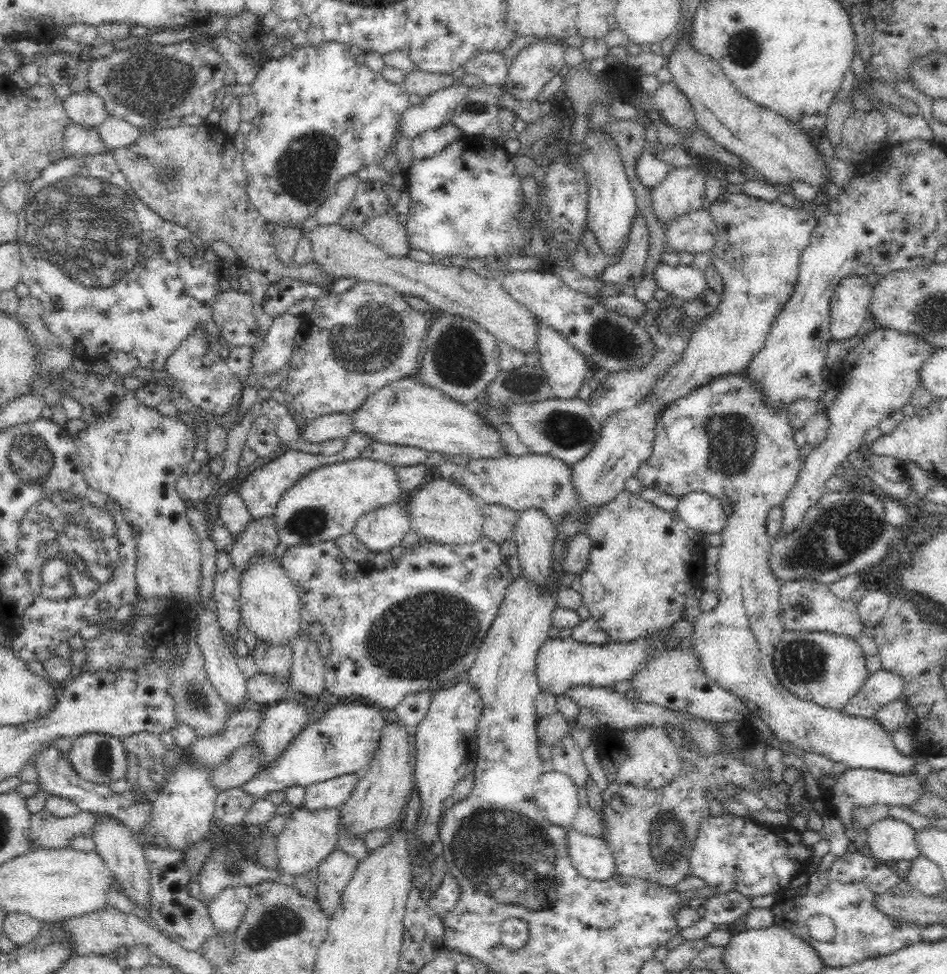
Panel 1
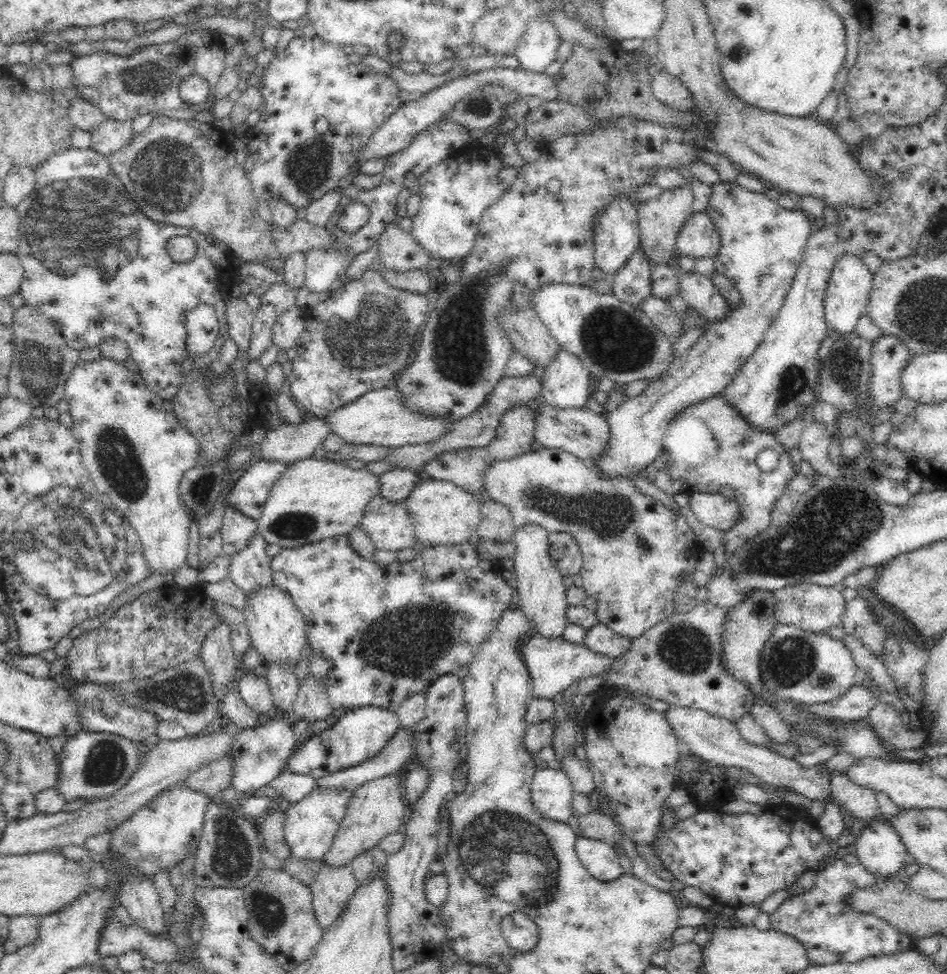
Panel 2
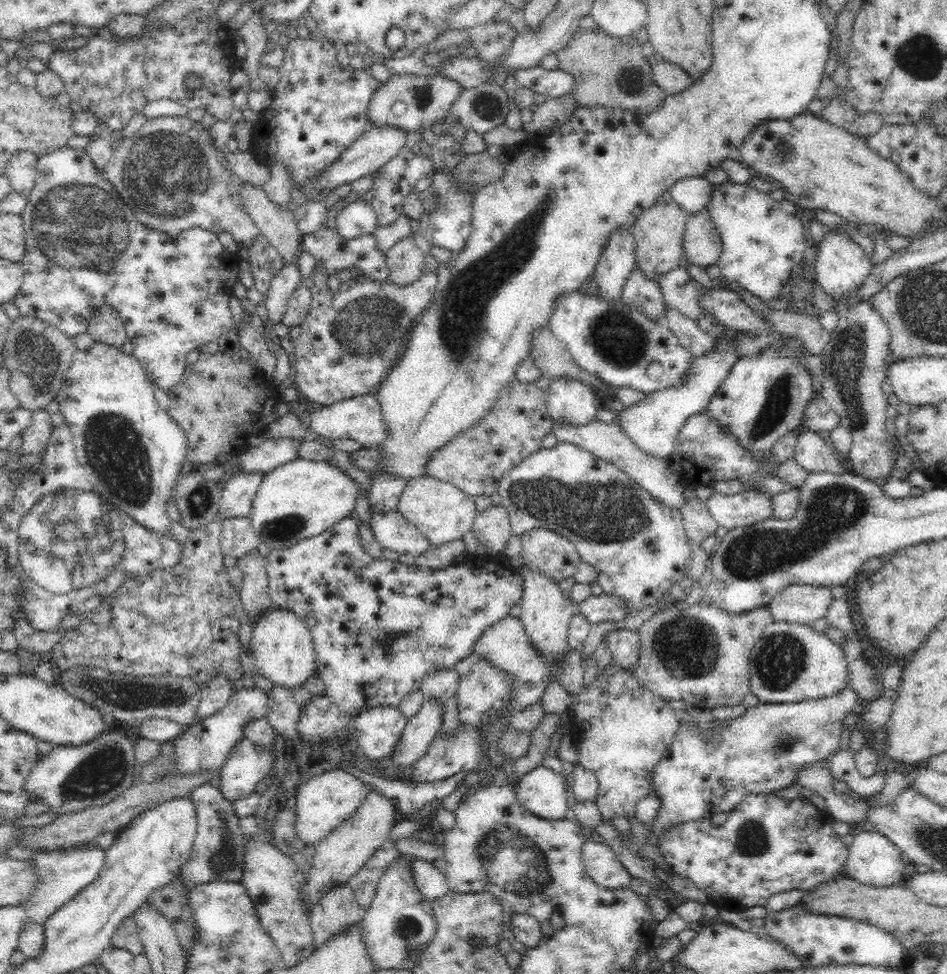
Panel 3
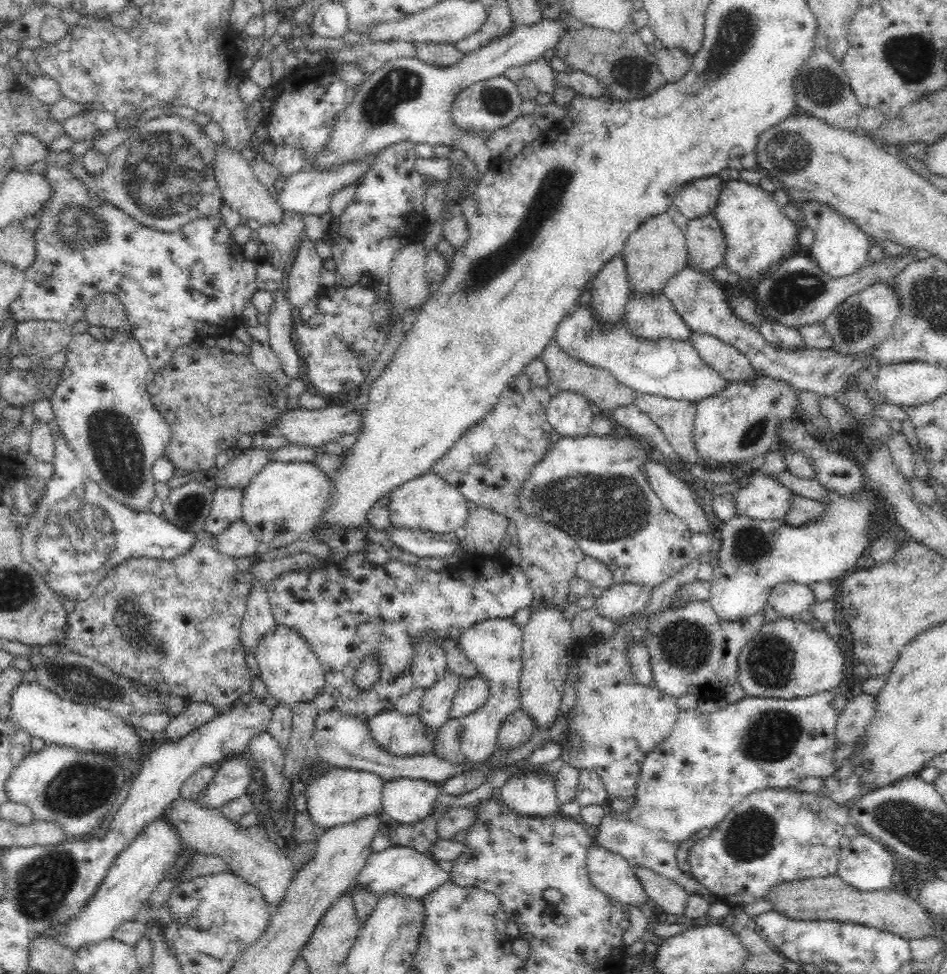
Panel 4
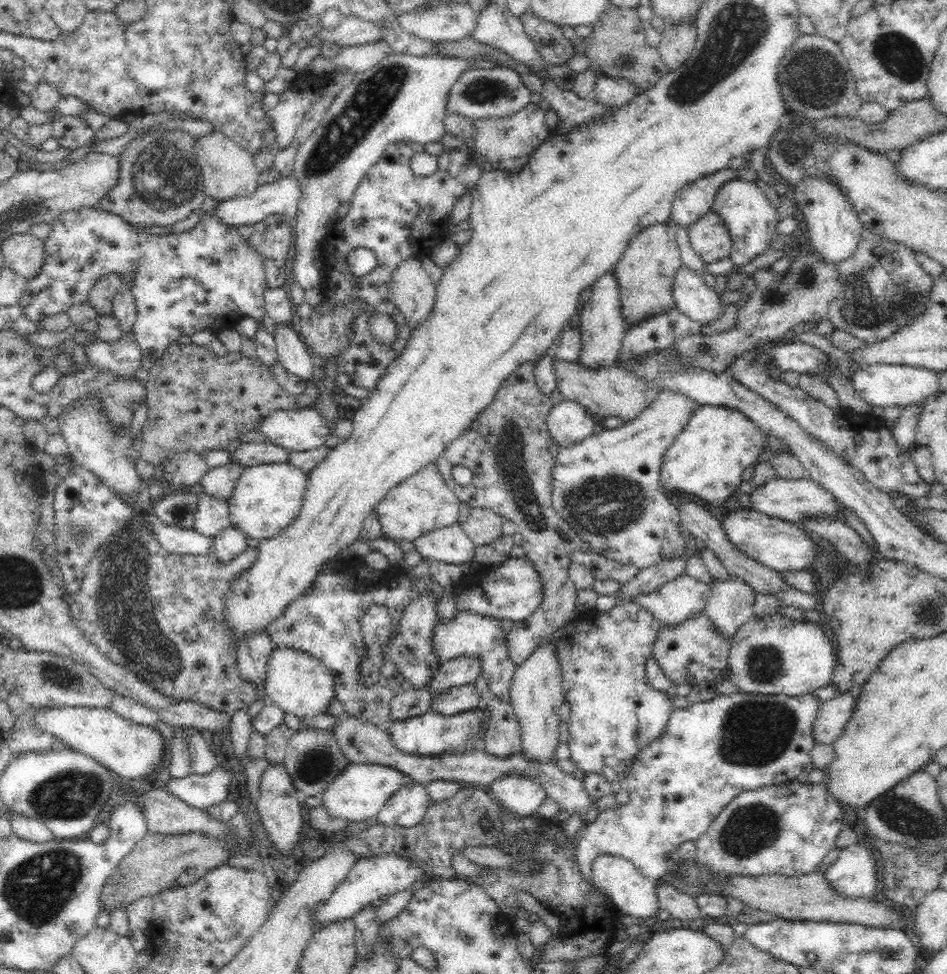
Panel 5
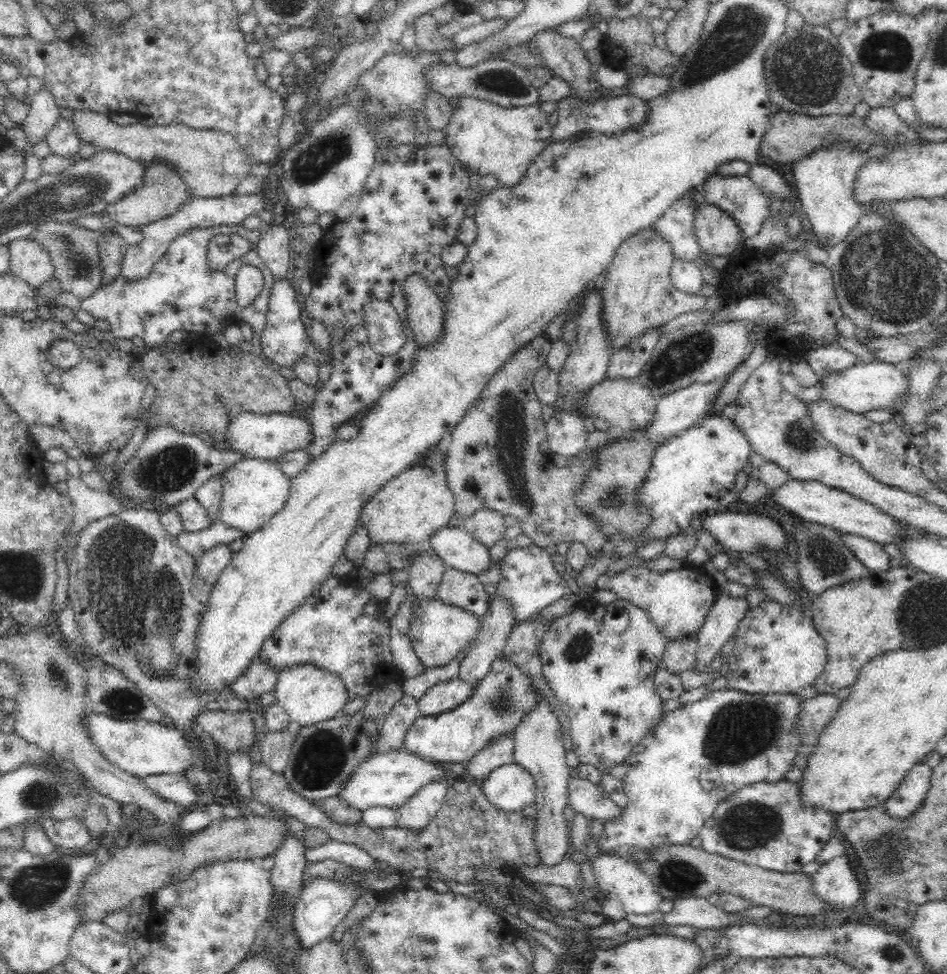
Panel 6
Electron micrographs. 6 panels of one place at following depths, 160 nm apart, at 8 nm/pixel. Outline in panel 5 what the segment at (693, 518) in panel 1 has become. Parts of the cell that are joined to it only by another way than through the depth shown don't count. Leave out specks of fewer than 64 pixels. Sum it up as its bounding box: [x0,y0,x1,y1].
[748,478,839,524]

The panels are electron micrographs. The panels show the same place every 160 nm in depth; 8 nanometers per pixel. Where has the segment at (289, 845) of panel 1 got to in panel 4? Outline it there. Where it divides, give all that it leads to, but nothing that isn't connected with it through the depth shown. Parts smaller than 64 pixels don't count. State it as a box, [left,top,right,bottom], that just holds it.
[304,767,384,829]

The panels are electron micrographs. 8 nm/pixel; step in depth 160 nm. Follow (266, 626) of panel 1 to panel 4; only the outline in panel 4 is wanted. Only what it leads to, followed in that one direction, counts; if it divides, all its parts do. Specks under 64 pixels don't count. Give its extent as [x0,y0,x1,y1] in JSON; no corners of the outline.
[254,624,324,704]

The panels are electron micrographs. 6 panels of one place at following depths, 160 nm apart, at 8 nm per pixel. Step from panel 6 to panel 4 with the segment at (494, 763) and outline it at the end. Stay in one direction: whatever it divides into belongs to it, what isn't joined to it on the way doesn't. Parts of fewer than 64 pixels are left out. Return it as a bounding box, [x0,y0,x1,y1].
[497,708,537,750]

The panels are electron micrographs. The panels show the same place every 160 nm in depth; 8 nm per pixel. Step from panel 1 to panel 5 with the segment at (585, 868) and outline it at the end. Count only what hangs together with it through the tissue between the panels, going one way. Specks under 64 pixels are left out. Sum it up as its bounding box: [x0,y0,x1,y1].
[591,854,659,919]

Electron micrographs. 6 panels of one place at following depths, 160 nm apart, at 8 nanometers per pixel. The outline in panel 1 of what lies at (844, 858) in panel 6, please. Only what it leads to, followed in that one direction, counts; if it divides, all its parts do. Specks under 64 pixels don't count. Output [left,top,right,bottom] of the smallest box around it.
[867,816,920,863]

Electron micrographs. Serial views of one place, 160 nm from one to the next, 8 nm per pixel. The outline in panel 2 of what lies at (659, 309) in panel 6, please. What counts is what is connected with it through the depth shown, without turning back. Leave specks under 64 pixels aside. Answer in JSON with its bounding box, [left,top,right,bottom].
[638,181,695,265]

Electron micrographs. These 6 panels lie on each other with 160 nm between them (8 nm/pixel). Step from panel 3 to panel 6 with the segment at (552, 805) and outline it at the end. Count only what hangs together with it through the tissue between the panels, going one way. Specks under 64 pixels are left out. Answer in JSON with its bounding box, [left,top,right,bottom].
[480,763,535,811]

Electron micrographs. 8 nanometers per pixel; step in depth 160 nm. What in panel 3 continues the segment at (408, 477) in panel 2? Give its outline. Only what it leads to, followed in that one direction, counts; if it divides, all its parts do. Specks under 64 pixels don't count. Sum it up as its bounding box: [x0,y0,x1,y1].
[369,472,410,513]

